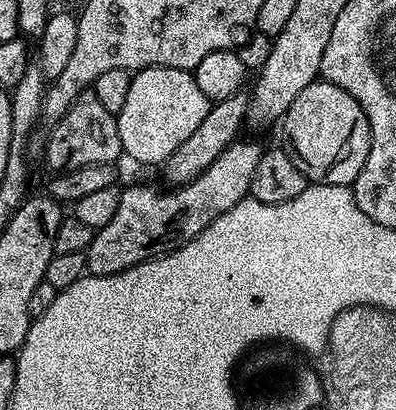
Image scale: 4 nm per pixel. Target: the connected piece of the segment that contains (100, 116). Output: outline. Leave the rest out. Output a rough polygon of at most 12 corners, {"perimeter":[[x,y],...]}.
{"perimeter":[[94,94],[54,121],[52,173],[121,156],[116,117]]}

